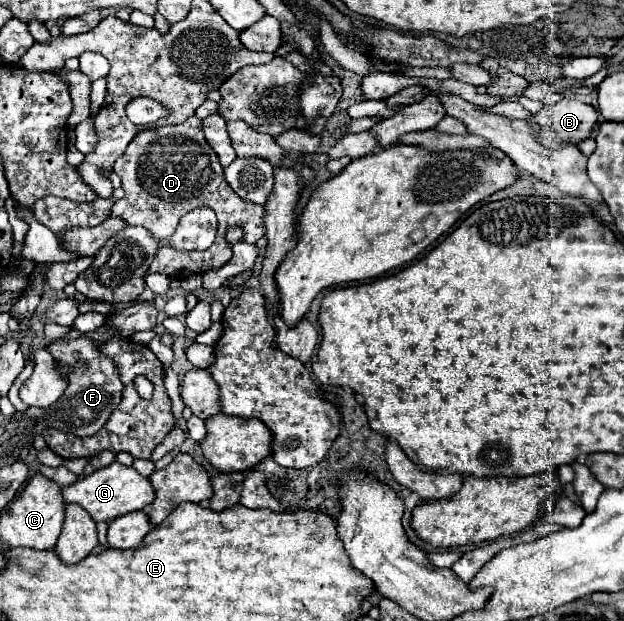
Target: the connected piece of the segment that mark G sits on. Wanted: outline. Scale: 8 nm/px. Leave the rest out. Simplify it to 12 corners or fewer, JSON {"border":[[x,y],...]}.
{"border":[[111,463],[61,489],[95,521],[143,511],[149,479]]}

